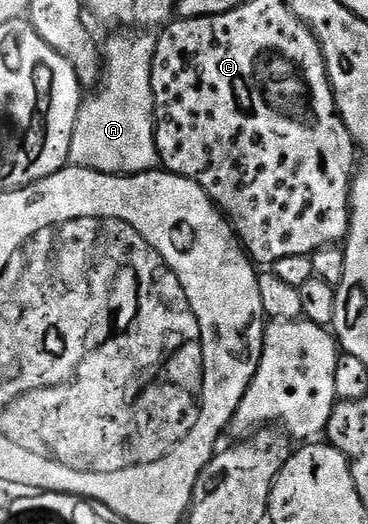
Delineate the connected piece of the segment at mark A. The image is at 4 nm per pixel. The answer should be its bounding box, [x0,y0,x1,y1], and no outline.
[69,30,159,176]

